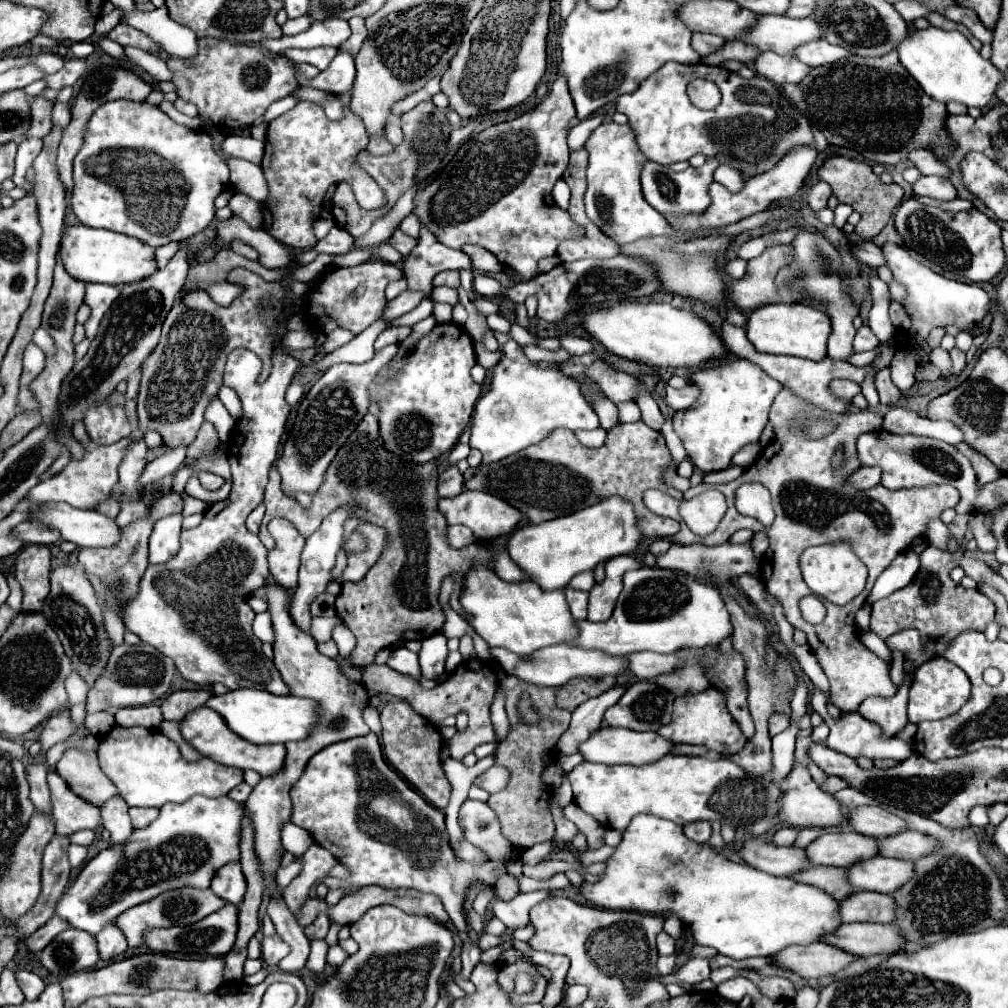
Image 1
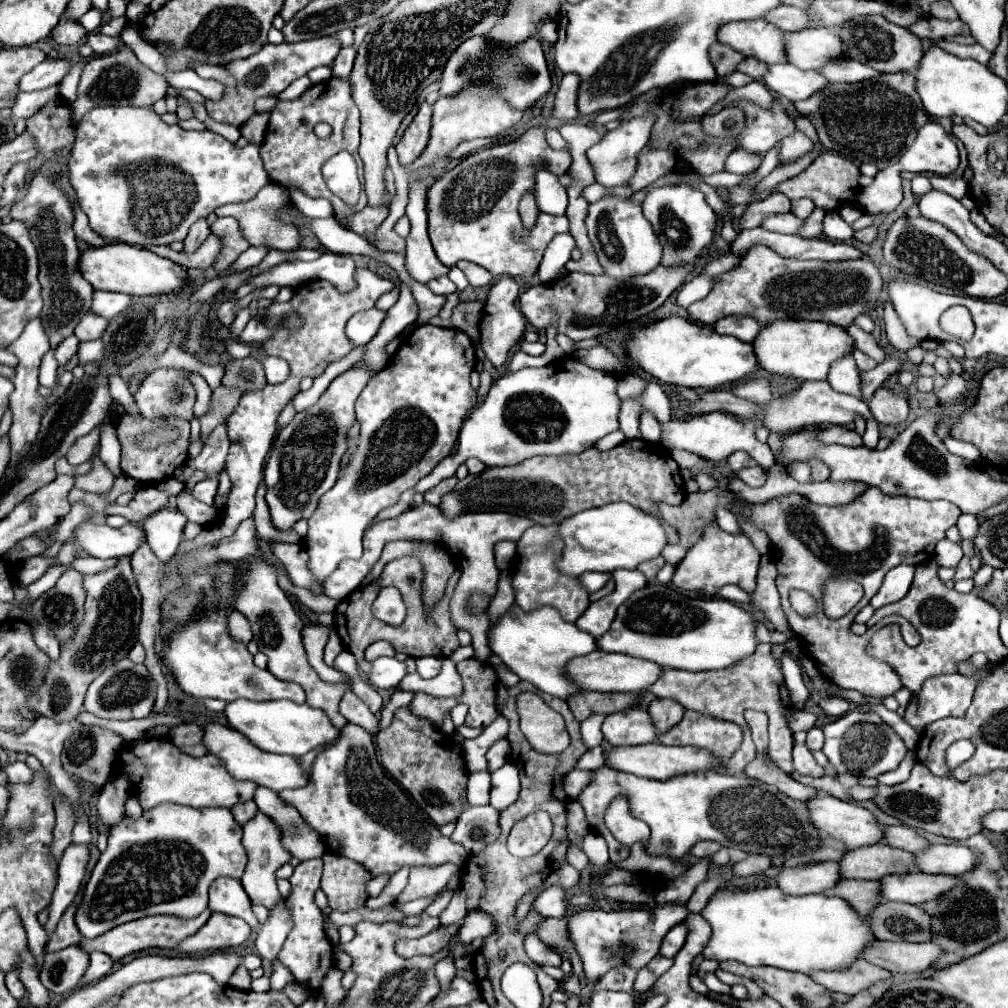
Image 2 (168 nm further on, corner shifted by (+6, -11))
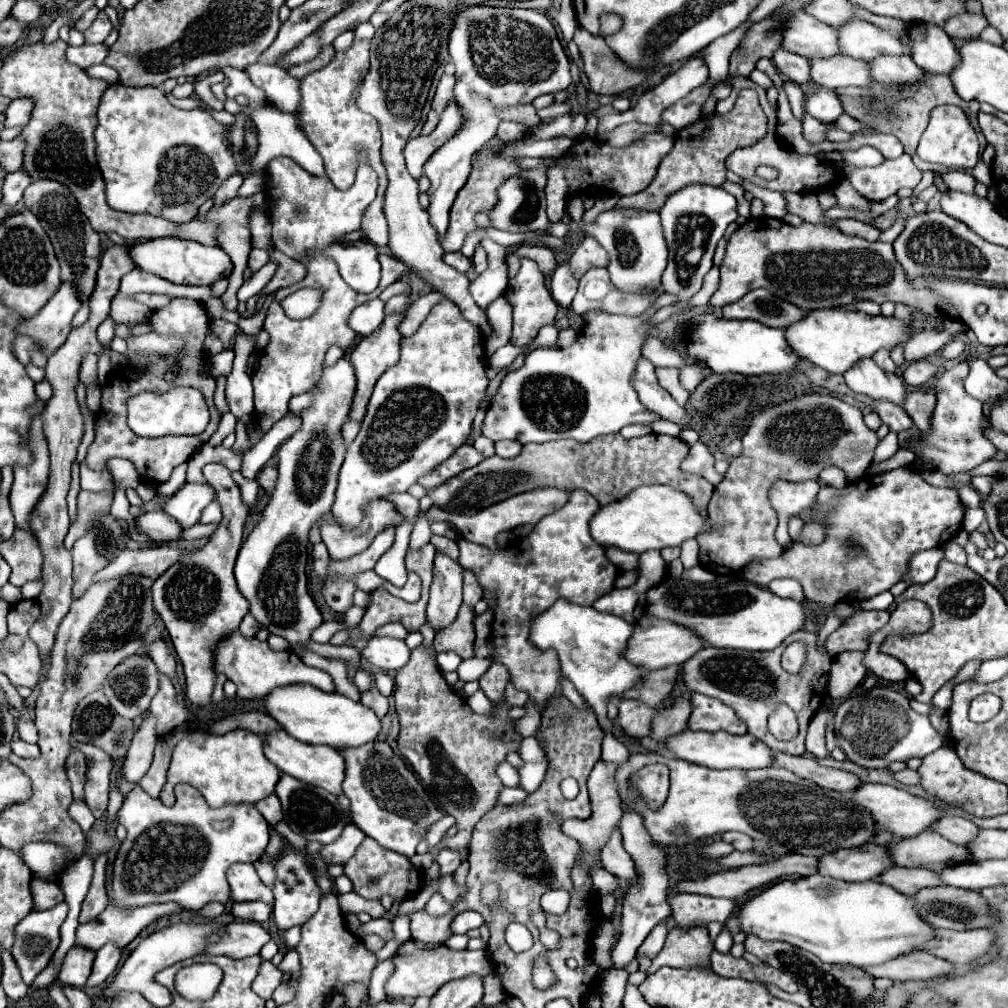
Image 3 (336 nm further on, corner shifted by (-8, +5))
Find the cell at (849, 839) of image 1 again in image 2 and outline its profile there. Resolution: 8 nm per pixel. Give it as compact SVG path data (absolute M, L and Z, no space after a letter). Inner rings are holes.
M875 844L869 848L857 848L845 852L841 858L841 874L845 878L881 880L891 874L907 874L915 868L915 856L911 852Z

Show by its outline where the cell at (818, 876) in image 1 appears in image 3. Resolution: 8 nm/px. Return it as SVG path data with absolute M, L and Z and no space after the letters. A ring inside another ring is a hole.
M899 866L887 868L887 872L883 872L883 876L879 876L879 882L895 888L897 892L903 892L905 896L913 896L921 888L941 884L937 874L931 872L931 870L925 870L925 868L899 868Z

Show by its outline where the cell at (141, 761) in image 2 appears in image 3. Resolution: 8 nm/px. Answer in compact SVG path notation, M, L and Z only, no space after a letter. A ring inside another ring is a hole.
M193 730L191 734L185 734L173 748L167 784L163 786L163 792L159 796L161 802L167 806L175 802L173 786L179 782L195 786L213 808L227 802L255 804L257 800L273 794L279 780L279 770L265 758L261 744L263 736L247 730L233 730L223 736L215 736L205 730Z

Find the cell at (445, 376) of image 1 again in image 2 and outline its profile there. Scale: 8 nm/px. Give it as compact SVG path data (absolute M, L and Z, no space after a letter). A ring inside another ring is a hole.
M431 324L417 326L395 352L385 370L375 374L357 398L355 412L361 424L359 444L349 456L345 468L341 468L335 486L323 494L315 514L307 520L309 534L305 548L309 548L309 570L323 582L341 560L361 556L361 538L365 528L377 518L377 514L393 504L399 496L413 488L423 476L427 476L445 456L453 454L459 428L475 404L475 390L471 388L469 374L477 362L473 340L457 328L439 328Z

